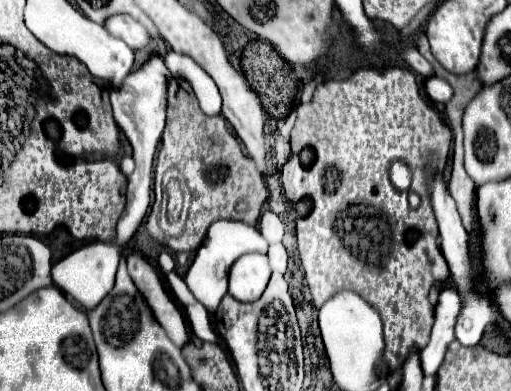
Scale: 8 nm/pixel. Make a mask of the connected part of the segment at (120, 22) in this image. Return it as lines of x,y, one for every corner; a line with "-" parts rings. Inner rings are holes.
113,16
109,18
109,24
105,24
105,28
133,50
143,50
151,44
151,34
147,32
147,28
131,16

